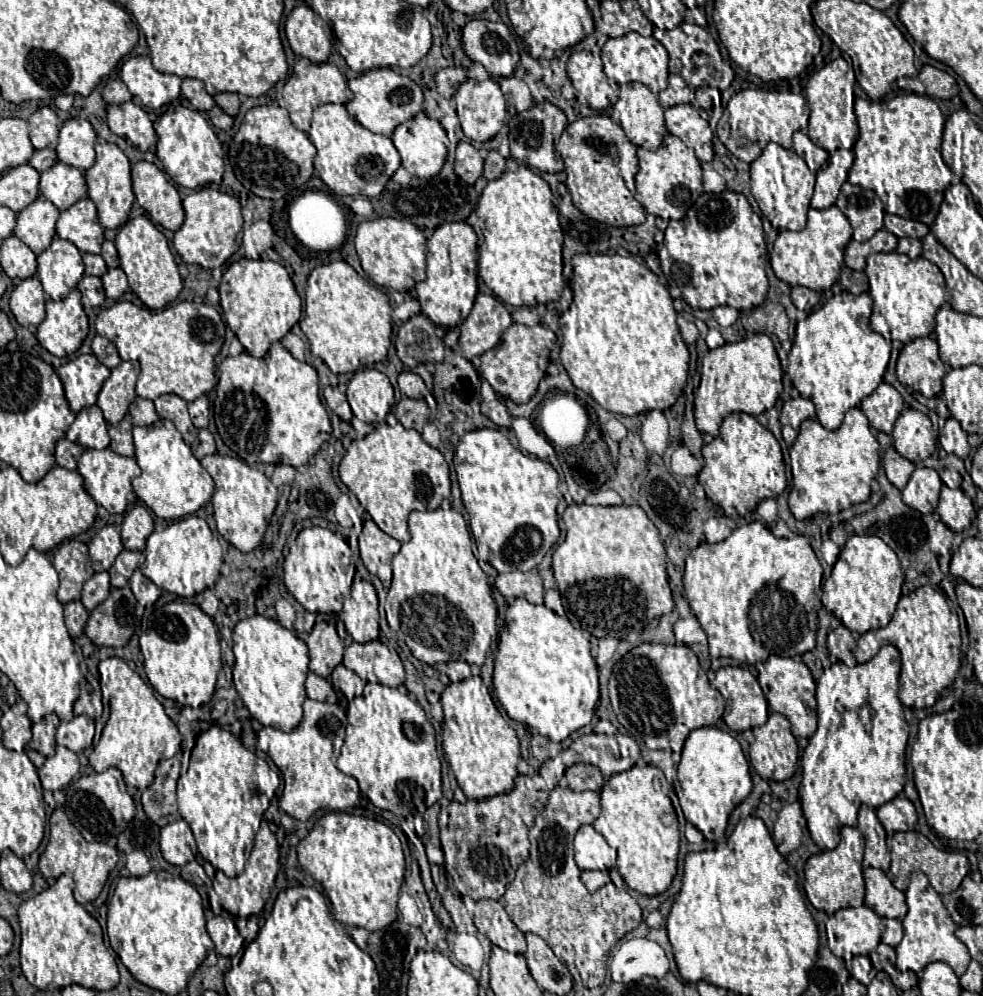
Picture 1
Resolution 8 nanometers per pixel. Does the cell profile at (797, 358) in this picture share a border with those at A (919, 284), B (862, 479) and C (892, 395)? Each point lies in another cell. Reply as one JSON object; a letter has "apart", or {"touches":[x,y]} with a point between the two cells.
{"A":{"touches":[872,299]},"B":{"touches":[842,420]},"C":{"touches":[870,393]}}

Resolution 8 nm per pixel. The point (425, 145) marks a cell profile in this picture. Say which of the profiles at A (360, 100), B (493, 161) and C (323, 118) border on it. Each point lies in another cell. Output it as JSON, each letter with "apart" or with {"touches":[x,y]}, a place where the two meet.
{"A":{"touches":[404,122]},"B":"apart","C":{"touches":[397,151]}}

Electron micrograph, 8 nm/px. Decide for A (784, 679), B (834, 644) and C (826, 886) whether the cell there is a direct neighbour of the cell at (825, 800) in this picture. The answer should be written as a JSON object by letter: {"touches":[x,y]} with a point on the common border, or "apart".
{"A":{"touches":[816,709]},"B":{"touches":[844,664]},"C":{"touches":[839,837]}}

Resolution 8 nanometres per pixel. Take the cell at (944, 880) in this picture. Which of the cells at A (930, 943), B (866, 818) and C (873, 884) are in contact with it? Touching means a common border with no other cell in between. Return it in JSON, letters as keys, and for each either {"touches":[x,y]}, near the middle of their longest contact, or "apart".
{"A":{"touches":[928,881]},"B":{"touches":[890,858]},"C":{"touches":[893,884]}}

